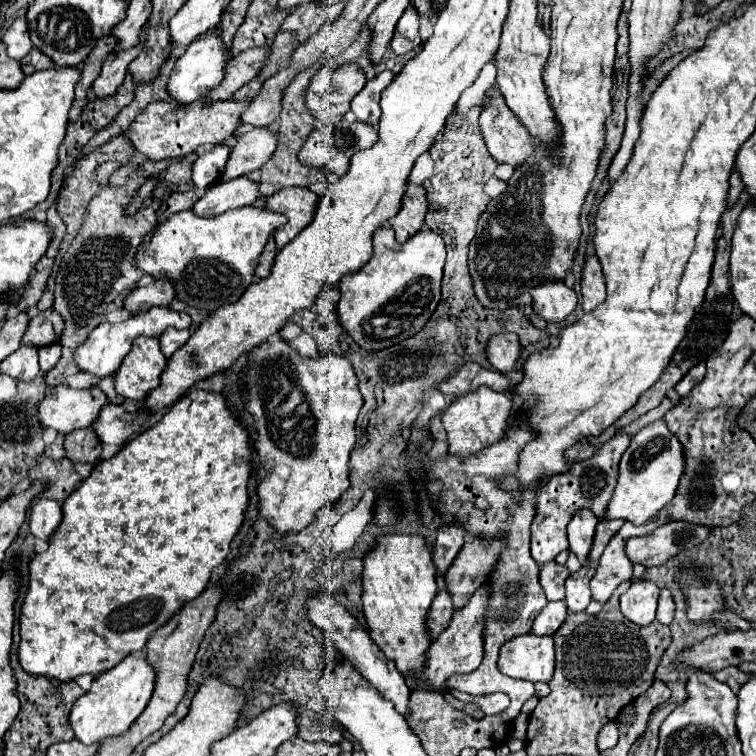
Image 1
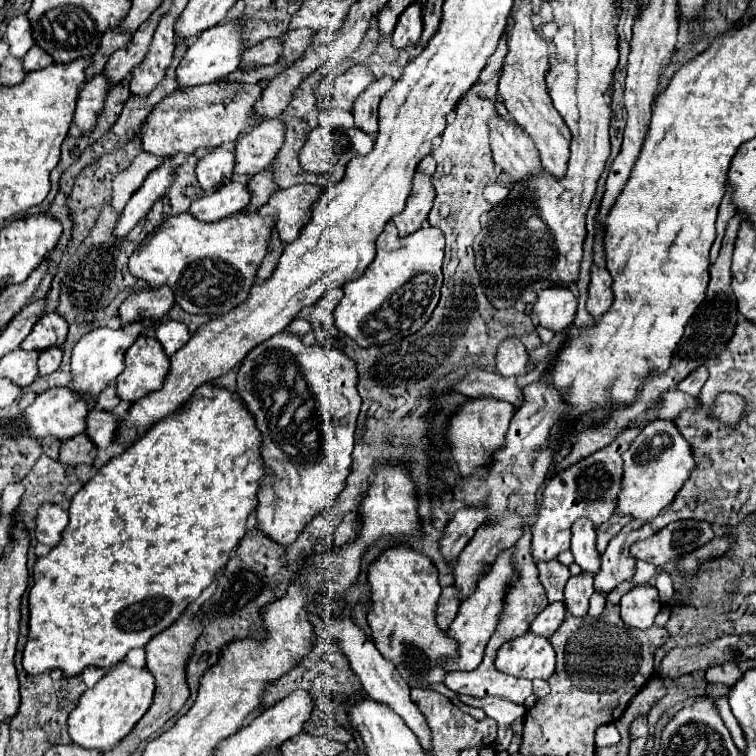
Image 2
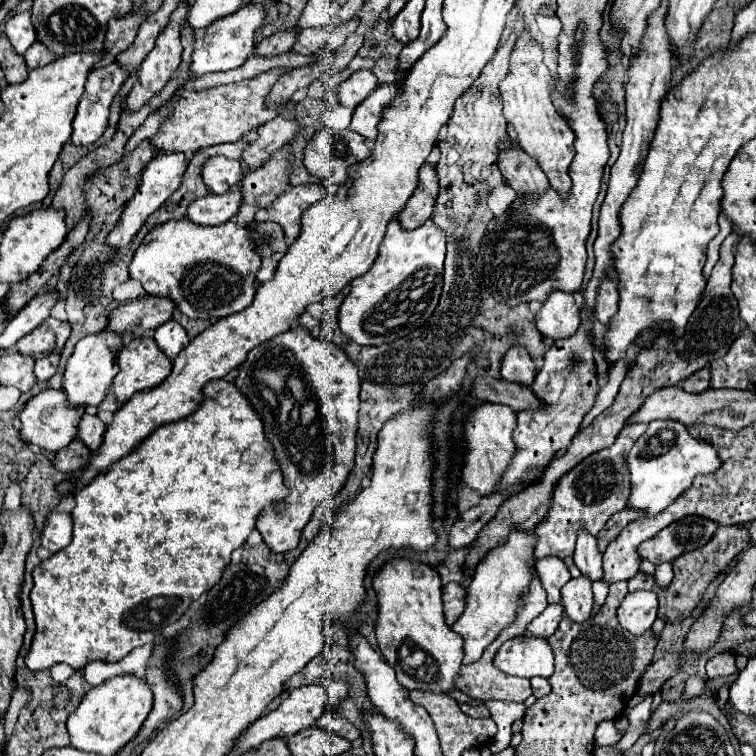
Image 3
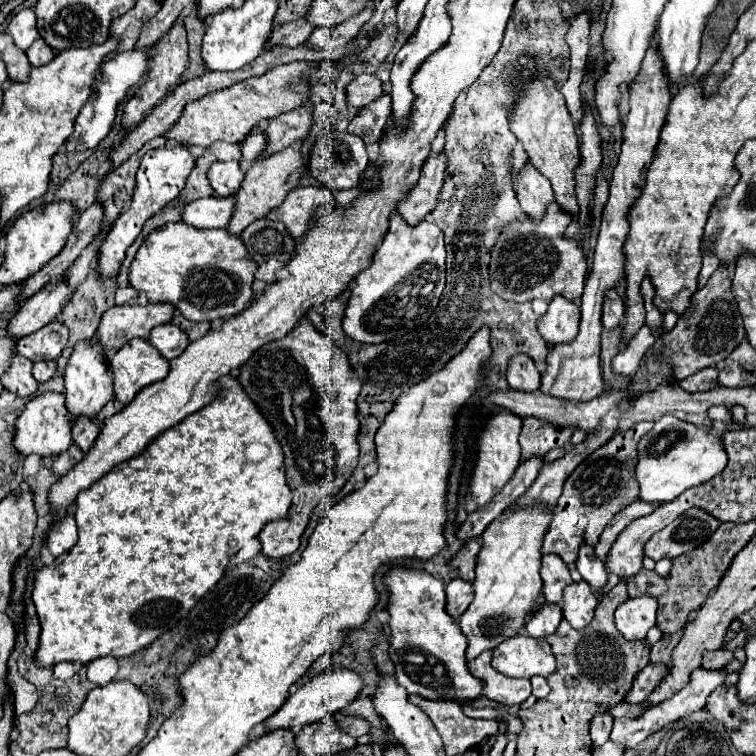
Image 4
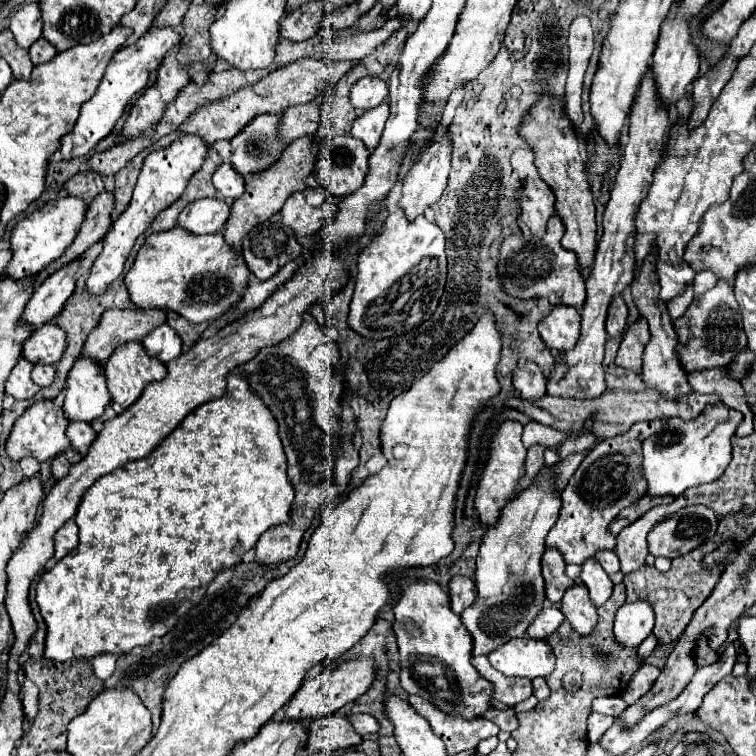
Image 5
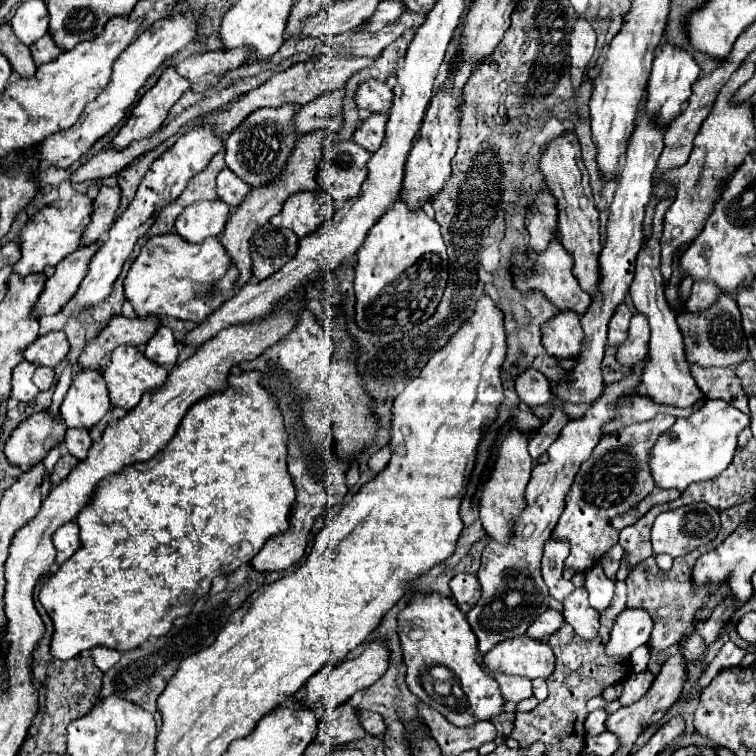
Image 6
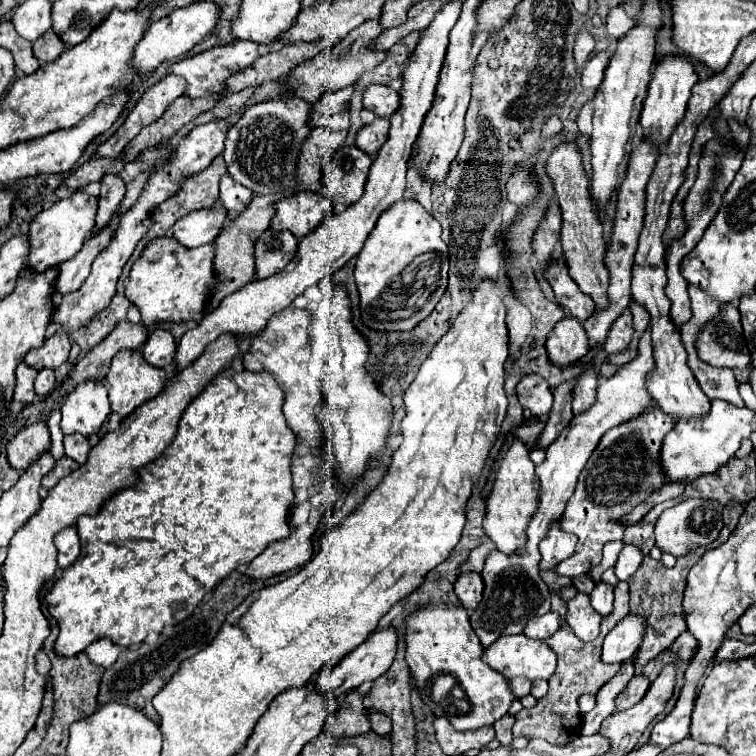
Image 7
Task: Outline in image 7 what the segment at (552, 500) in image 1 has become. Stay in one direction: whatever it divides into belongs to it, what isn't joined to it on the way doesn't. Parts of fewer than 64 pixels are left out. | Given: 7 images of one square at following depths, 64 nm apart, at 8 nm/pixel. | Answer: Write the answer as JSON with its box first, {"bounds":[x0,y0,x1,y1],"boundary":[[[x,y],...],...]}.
{"bounds":[556,408,672,578],"boundary":[[[650,408],[648,414],[608,430],[596,446],[594,454],[590,456],[588,464],[584,466],[578,486],[570,496],[560,520],[560,528],[564,532],[576,534],[578,544],[574,554],[558,564],[556,574],[568,578],[588,574],[596,564],[600,564],[604,544],[622,538],[624,526],[618,524],[618,518],[632,512],[636,504],[644,502],[654,490],[664,486],[664,476],[660,476],[658,452],[662,436],[666,436],[672,426],[666,414],[654,414],[652,410],[658,408]]]}

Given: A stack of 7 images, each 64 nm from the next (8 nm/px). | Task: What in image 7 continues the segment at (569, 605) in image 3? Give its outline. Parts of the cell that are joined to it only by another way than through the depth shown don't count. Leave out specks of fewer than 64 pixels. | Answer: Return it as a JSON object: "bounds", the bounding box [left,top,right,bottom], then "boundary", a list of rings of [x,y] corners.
{"bounds":[566,594,602,642],"boundary":[[[576,594],[566,602],[566,608],[566,622],[574,630],[574,634],[584,642],[592,642],[600,632],[602,616],[590,606],[588,594]]]}

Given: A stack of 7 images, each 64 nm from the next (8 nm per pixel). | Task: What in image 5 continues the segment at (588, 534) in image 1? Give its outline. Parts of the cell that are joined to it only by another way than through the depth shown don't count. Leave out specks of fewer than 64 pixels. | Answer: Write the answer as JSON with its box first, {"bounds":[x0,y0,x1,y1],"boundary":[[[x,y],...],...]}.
{"bounds":[580,558,612,606],"boundary":[[[588,558],[582,564],[582,574],[580,574],[582,582],[588,586],[590,590],[590,598],[596,606],[604,604],[608,600],[608,596],[612,594],[612,582],[608,578],[608,574],[602,570],[602,566],[598,564],[596,558]]]}

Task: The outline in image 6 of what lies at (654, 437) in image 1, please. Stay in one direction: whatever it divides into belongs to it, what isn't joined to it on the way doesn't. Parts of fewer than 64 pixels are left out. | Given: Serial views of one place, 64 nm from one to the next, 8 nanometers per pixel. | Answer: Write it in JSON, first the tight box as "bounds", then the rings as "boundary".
{"bounds":[648,400,750,490],"boundary":[[[706,400],[704,408],[696,410],[690,418],[676,418],[674,426],[658,436],[648,450],[650,474],[656,488],[686,490],[700,480],[714,480],[730,466],[736,450],[736,436],[750,424],[750,416],[724,404],[722,400]]]}

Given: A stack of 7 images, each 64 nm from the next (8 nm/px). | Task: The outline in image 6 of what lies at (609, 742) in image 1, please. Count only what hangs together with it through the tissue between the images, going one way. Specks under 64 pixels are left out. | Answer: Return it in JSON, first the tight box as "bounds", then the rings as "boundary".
{"bounds":[586,710,608,736],"boundary":[[[594,710],[594,712],[590,712],[588,714],[588,718],[586,718],[586,734],[588,736],[598,736],[598,734],[602,734],[604,730],[606,730],[606,718],[608,718],[608,714],[604,712],[604,710]]]}

